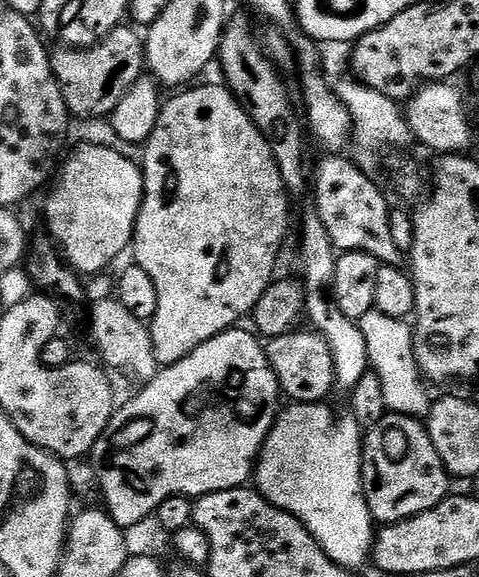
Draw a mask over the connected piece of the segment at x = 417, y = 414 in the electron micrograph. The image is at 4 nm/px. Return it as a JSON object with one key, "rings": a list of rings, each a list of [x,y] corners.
{"rings":[[[375,308],[361,318],[360,325],[367,341],[369,369],[380,378],[387,411],[419,420],[425,419],[430,412],[432,397],[426,391],[427,383],[414,355],[414,331],[411,323],[403,319],[393,319]]]}

